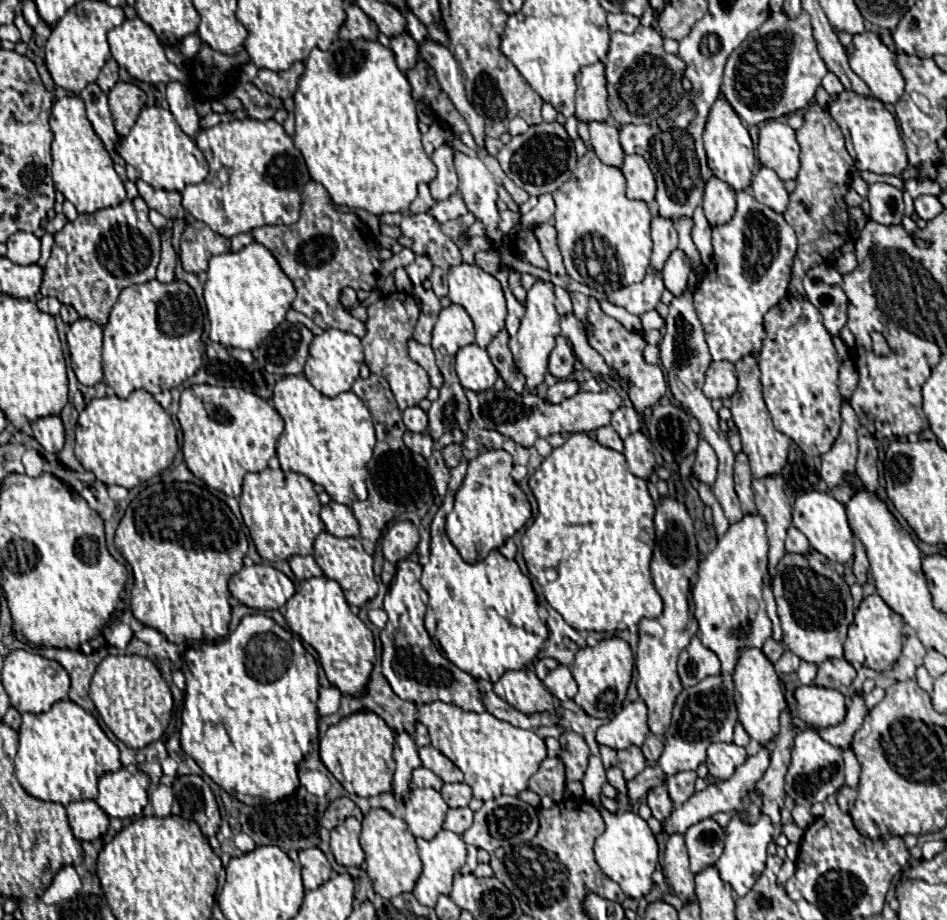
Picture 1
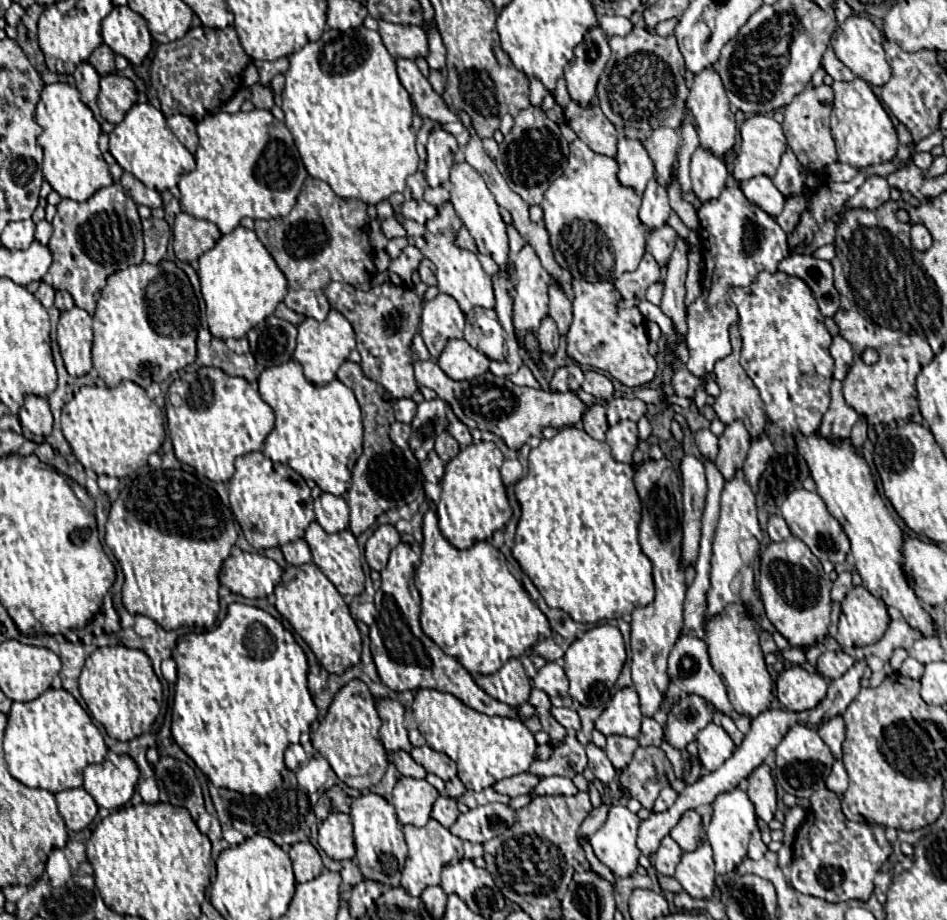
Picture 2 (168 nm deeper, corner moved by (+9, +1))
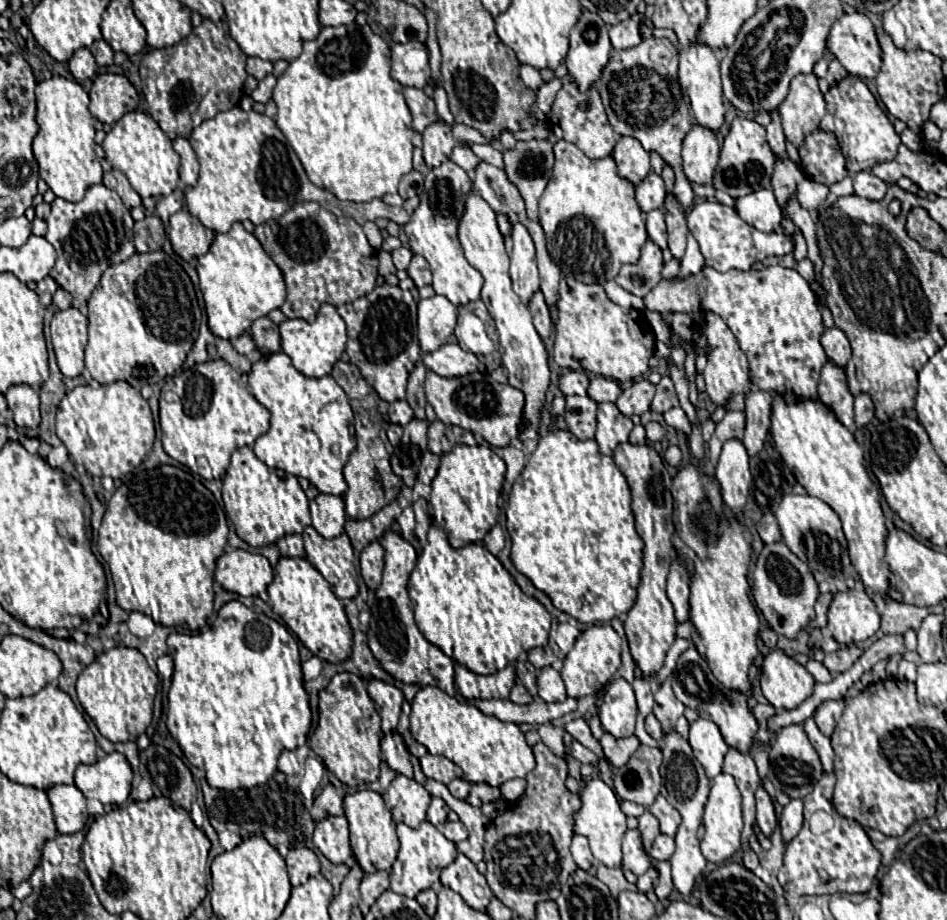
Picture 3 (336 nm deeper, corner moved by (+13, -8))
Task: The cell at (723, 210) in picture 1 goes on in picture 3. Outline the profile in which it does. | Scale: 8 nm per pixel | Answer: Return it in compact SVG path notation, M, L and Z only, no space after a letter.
M693 124L683 138L683 172L689 180L711 184L715 172L715 160L719 160L717 134L701 124Z

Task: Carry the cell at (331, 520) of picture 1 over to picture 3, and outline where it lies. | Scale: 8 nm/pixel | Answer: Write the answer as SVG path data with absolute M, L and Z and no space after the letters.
M319 494L311 502L311 518L313 518L313 528L327 538L335 538L343 532L347 514L345 514L345 504L341 496L333 494Z

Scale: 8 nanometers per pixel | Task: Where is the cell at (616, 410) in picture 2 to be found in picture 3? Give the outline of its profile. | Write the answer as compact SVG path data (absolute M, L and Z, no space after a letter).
M639 380L639 382L633 382L631 386L627 386L615 404L627 416L643 414L649 410L653 394L655 394L655 386L649 380Z

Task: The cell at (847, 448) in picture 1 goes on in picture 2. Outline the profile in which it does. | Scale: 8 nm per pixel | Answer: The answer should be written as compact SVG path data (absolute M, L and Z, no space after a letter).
M833 379L833 383L831 383L831 405L823 417L821 427L819 427L819 437L835 441L835 443L849 439L851 427L855 425L857 419L859 419L859 415L843 399L841 383L837 379Z

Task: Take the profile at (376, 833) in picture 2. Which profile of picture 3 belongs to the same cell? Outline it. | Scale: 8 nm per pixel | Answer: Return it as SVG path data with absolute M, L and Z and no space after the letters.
M357 790L343 798L343 806L351 830L351 848L361 868L367 874L377 870L391 870L391 864L395 862L395 856L399 852L399 838L395 834L395 822L391 818L391 812L387 810L381 794L375 790Z

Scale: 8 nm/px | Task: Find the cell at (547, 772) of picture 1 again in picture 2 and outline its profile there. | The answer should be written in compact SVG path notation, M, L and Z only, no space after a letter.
M523 773L523 775L513 775L511 779L503 779L499 783L495 783L493 789L497 789L499 793L505 793L509 797L517 797L517 795L525 795L525 793L531 793L537 783L541 781L543 777L539 775L533 775L533 773Z

